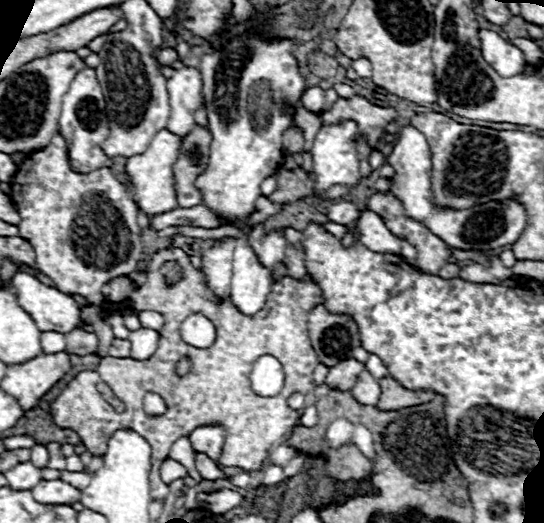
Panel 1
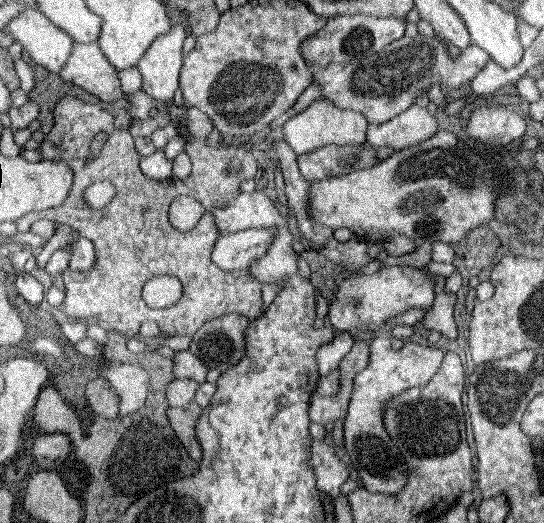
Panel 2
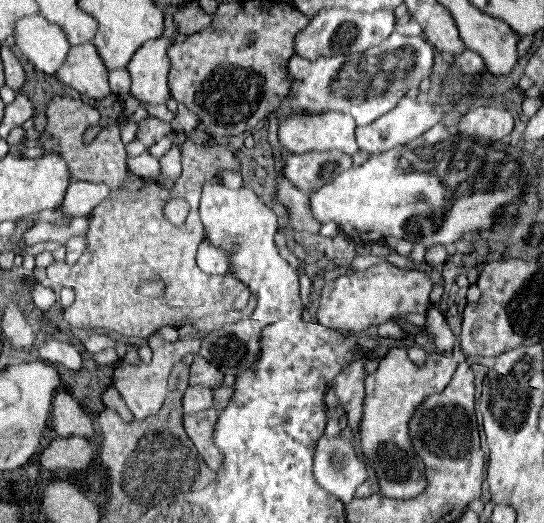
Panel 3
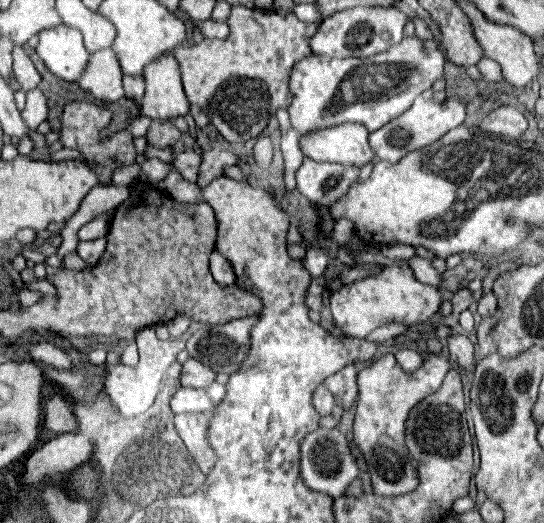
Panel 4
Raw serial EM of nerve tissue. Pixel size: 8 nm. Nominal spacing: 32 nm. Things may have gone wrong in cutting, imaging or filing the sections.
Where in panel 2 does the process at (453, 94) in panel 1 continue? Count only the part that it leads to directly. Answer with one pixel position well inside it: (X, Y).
(507, 465)

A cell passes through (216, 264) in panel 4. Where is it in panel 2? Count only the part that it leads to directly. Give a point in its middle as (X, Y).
(234, 252)

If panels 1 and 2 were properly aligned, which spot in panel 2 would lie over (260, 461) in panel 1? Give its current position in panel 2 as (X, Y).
(78, 311)

